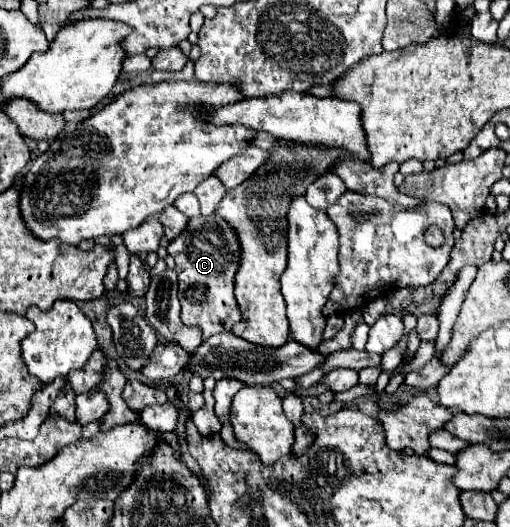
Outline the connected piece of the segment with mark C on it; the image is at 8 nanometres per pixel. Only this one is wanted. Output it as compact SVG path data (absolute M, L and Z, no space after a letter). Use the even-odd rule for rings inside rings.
M210 215L210 217L196 217L190 219L188 229L178 235L174 241L170 241L168 245L168 253L174 257L176 261L176 271L178 271L178 299L182 305L182 323L186 327L198 327L202 331L202 339L206 341L210 335L218 335L224 331L230 331L234 323L240 321L240 309L236 305L234 299L234 273L238 267L238 243L236 243L236 235L232 235L232 229L222 223L222 219L218 215Z

